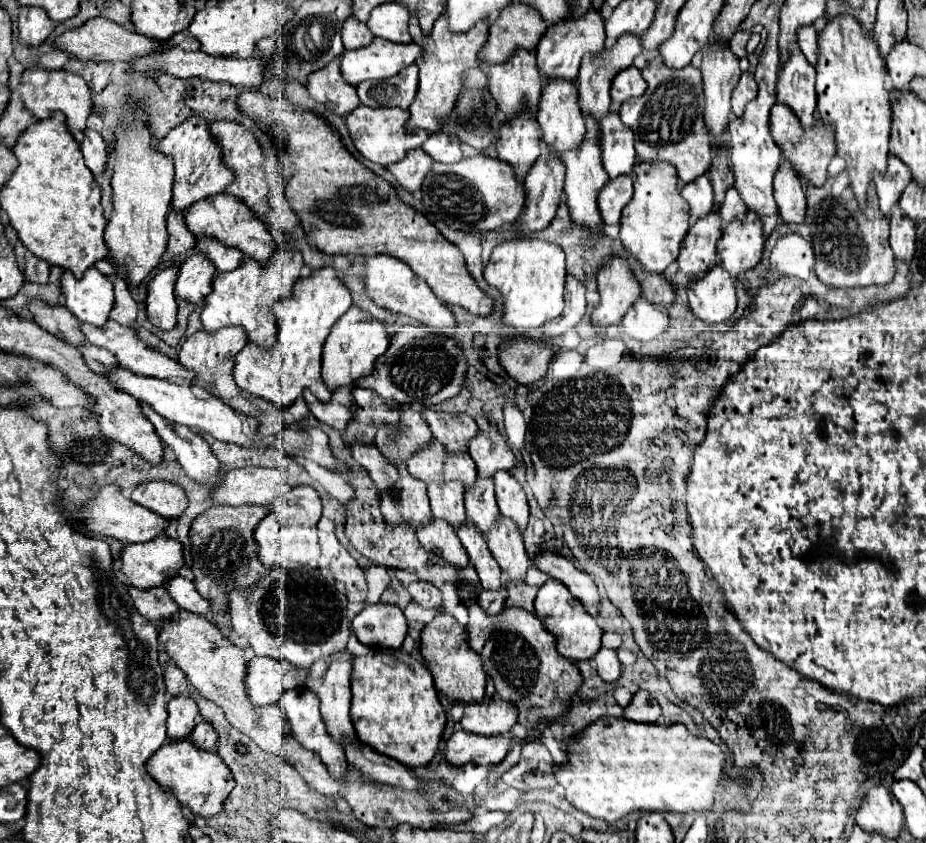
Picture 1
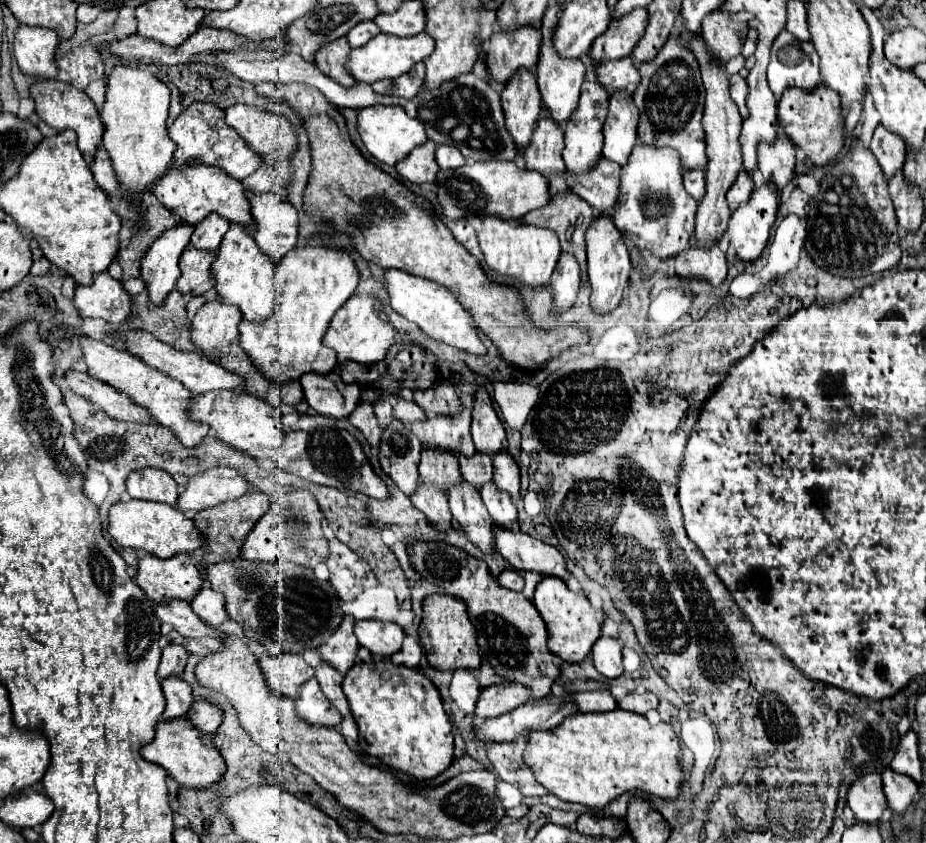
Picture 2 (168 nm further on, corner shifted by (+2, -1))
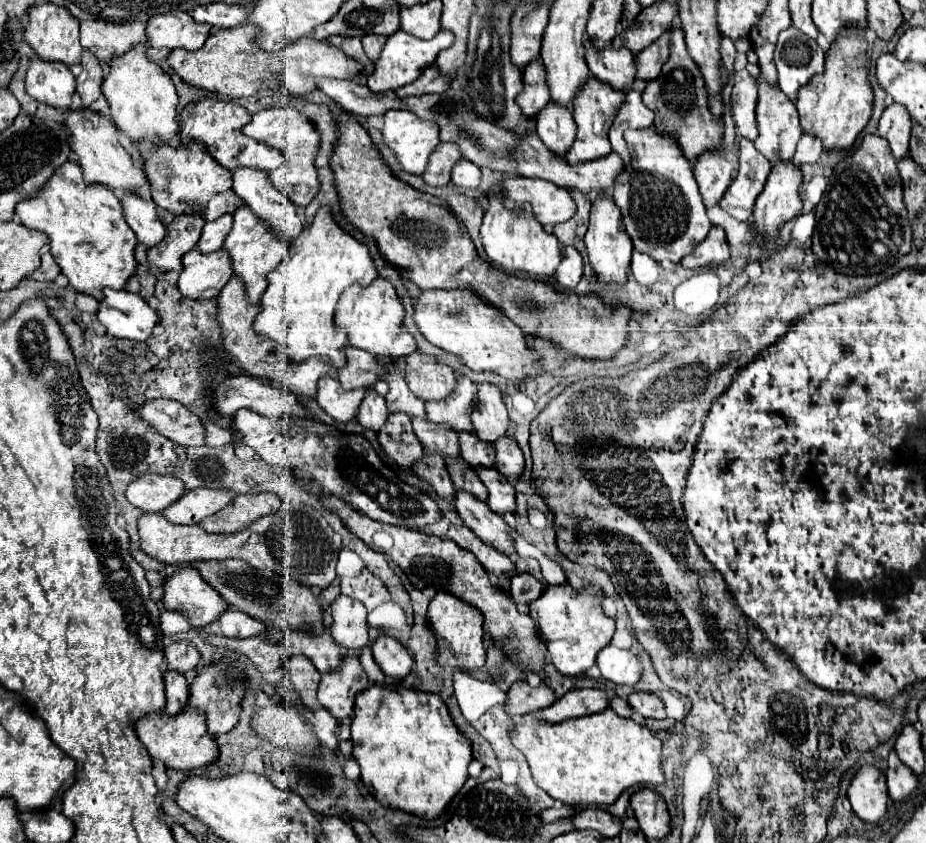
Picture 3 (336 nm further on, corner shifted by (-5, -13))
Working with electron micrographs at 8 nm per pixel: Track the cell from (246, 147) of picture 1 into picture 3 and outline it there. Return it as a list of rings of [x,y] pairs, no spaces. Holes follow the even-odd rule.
[[[270,107],[270,109],[254,113],[250,123],[244,127],[244,133],[256,141],[262,141],[286,153],[284,165],[270,173],[270,181],[276,185],[276,189],[284,189],[284,195],[294,205],[306,207],[320,189],[318,173],[314,167],[314,157],[320,147],[320,133],[316,131],[314,123],[308,121],[306,115],[302,115],[300,111],[292,107]]]

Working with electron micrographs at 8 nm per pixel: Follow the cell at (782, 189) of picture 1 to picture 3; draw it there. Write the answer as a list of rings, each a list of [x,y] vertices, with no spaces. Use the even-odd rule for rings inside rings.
[[[760,81],[760,99],[756,109],[756,119],[758,119],[758,131],[760,131],[758,139],[754,141],[756,149],[764,153],[768,161],[774,161],[776,157],[790,161],[794,157],[802,129],[800,129],[800,117],[798,117],[796,105],[778,89],[778,85],[768,85],[766,81]]]

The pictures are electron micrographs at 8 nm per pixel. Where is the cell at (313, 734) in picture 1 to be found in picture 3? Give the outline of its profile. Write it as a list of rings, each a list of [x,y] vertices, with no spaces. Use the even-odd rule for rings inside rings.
[[[358,653],[346,655],[334,669],[322,675],[318,687],[318,701],[326,707],[336,719],[352,715],[354,697],[370,687],[366,669],[360,663]]]

